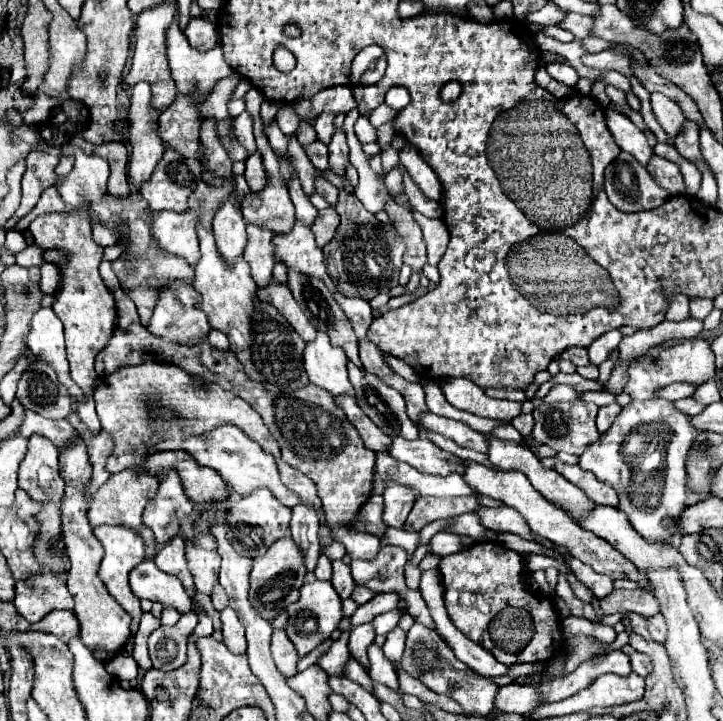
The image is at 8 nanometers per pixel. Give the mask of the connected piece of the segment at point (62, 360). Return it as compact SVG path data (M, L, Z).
M40 308L38 312L34 312L26 344L36 358L50 362L50 366L58 374L58 380L62 380L62 384L66 384L66 388L74 400L78 396L82 396L82 392L78 392L78 386L70 380L62 322L54 316L52 308Z

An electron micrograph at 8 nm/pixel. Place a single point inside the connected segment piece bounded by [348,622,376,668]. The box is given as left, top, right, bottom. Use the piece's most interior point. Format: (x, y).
(362, 636)

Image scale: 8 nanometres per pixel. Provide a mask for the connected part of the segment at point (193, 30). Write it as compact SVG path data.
M192 18L192 22L186 28L186 38L192 44L192 48L210 50L218 46L218 28L216 24L210 24L204 18Z

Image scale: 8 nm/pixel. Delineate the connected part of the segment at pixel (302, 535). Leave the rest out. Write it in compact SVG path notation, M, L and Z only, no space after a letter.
M300 502L292 508L292 538L302 548L306 556L306 568L308 572L314 570L314 564L320 556L320 538L318 538L318 510L306 502Z

